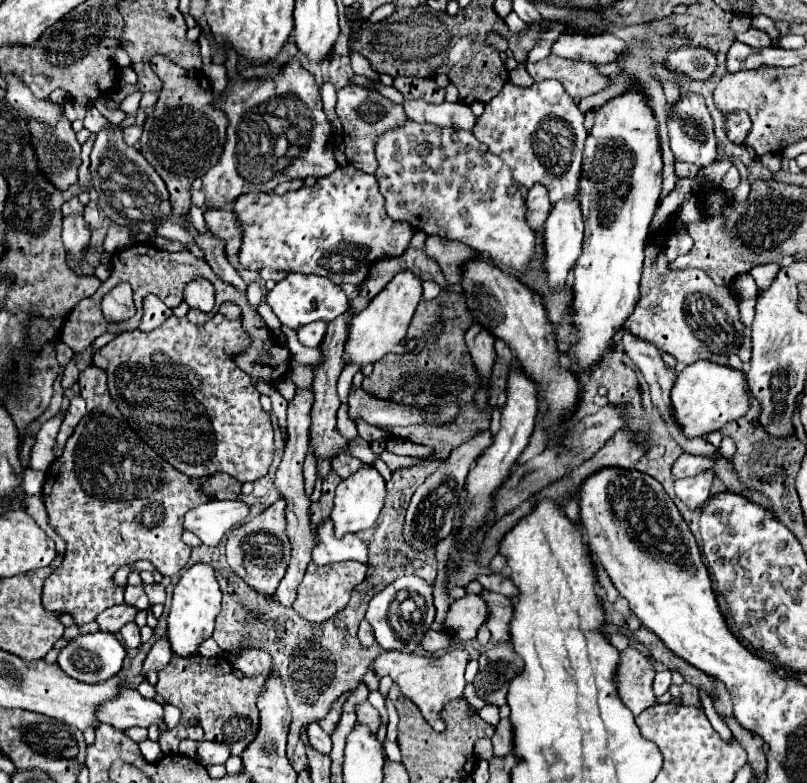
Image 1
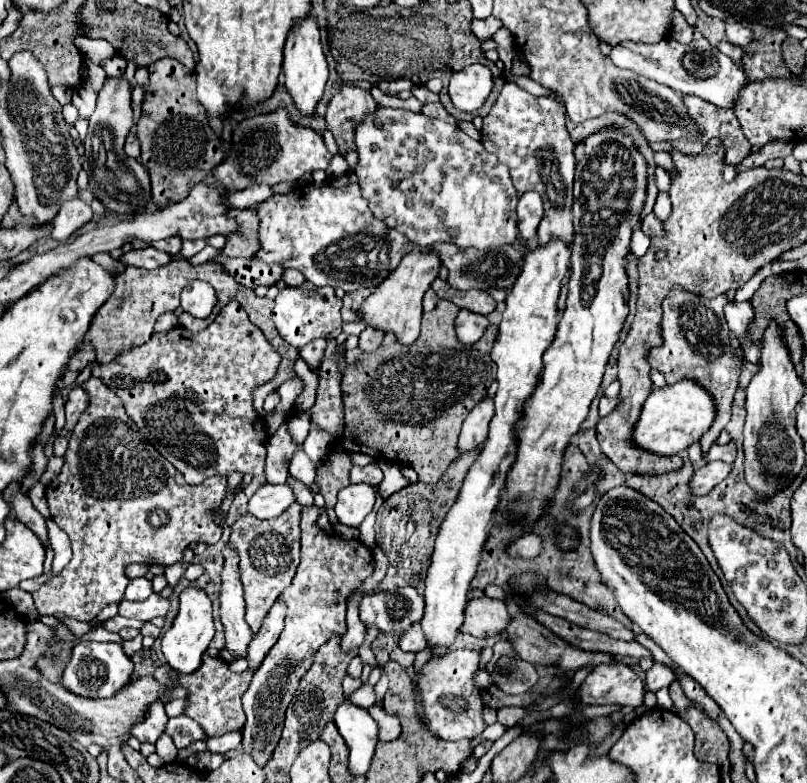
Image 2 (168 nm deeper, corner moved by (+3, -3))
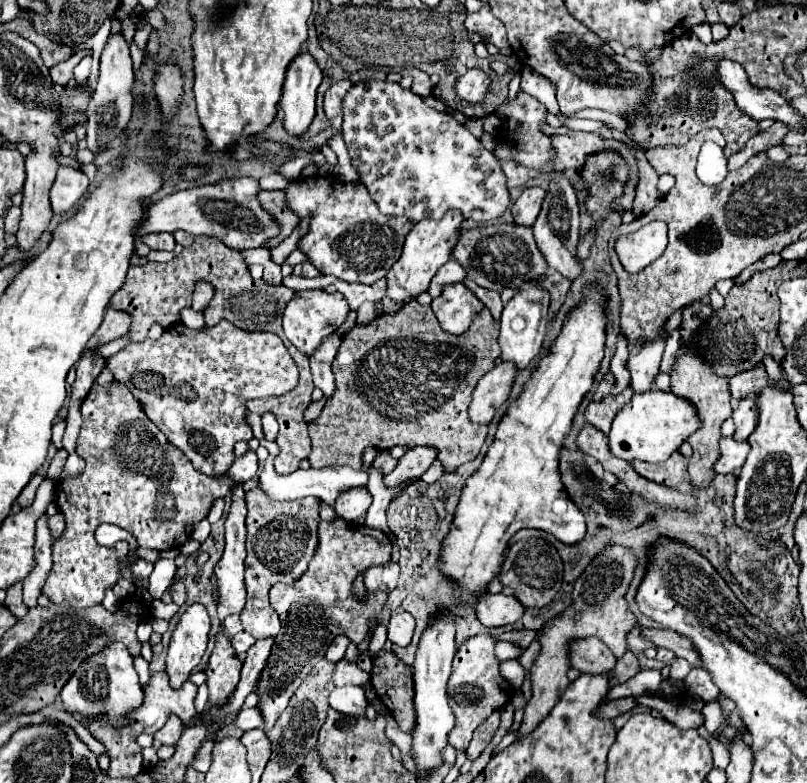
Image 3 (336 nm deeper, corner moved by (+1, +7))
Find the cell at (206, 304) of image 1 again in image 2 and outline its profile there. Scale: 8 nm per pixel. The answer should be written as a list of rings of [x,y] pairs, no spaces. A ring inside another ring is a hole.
[[[191,281],[181,291],[181,309],[199,319],[205,319],[211,313],[211,309],[215,307],[215,301],[217,301],[215,291],[205,281]]]

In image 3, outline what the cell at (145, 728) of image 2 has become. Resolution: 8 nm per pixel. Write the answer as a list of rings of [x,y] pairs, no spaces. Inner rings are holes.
[[[169,717],[167,725],[159,729],[159,733],[155,733],[155,739],[159,739],[161,745],[177,745],[181,731],[183,731],[183,723],[179,721],[179,717]]]

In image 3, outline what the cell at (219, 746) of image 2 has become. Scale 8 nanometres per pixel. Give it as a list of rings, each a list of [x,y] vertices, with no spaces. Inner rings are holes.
[[[251,707],[251,709],[243,709],[237,719],[235,719],[235,725],[241,727],[243,731],[249,731],[249,729],[257,729],[257,727],[263,727],[263,715],[257,707]]]

